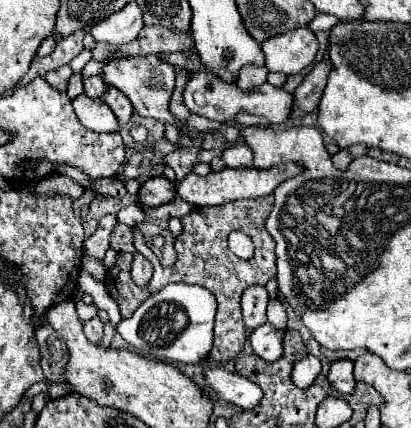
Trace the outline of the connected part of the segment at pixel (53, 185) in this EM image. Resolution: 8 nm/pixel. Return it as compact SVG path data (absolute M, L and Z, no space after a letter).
M50 175L46 177L44 181L40 181L38 185L34 185L36 191L40 191L40 195L54 195L54 193L62 193L62 195L68 195L72 199L78 199L84 195L84 187L80 183L76 183L74 179L70 177L64 177L64 175Z

